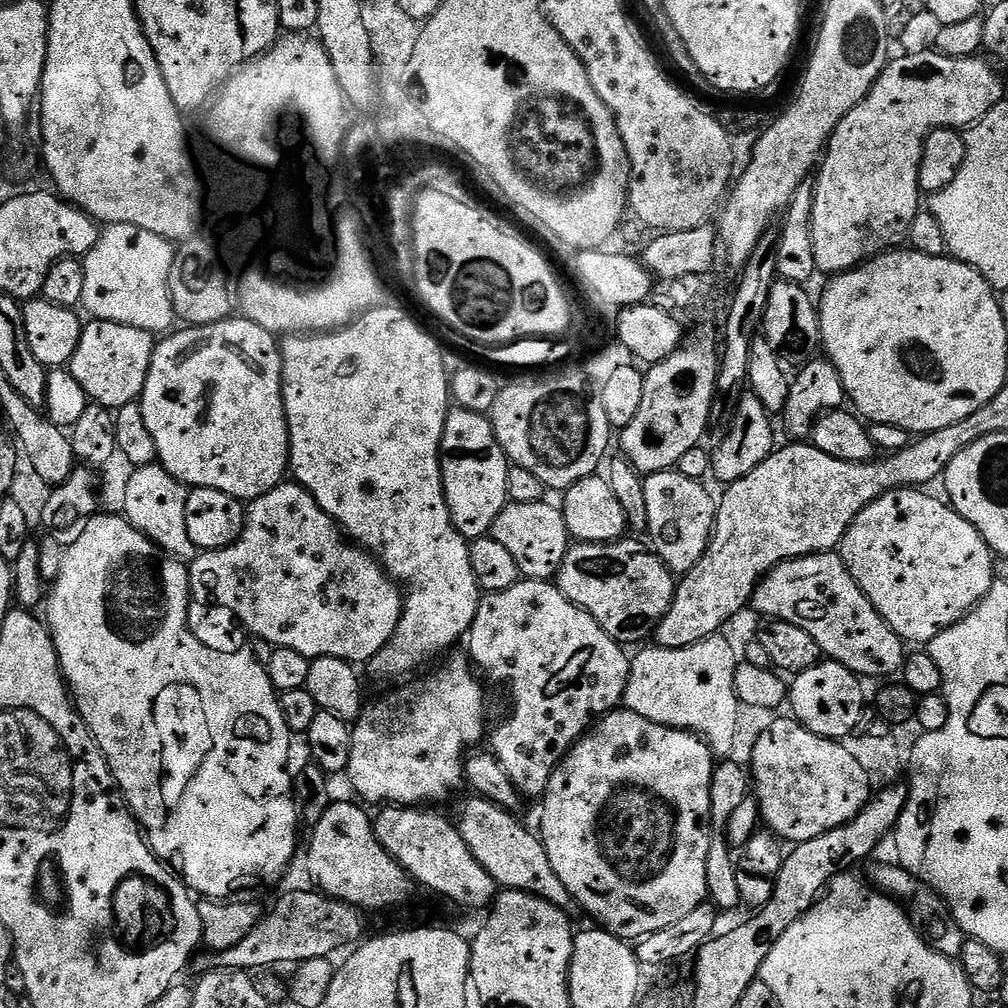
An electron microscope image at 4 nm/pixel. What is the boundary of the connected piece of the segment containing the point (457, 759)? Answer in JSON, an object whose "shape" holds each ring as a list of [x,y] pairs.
{"shape":[[[467,655],[451,656],[443,661],[436,676],[378,697],[355,721],[346,776],[352,779],[352,788],[361,801],[369,800],[379,806],[432,806],[435,800],[446,799],[459,784],[465,783],[466,753],[475,749],[484,736],[484,688],[472,677],[474,668]]]}

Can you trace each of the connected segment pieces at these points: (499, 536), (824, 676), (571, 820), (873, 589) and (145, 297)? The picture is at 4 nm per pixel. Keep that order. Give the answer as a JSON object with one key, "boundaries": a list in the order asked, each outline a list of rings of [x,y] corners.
{"boundaries":[[[[544,500],[521,504],[509,502],[502,514],[494,518],[494,526],[490,533],[513,556],[514,562],[518,562],[521,577],[529,580],[551,581],[570,547],[564,513],[557,505],[555,508],[548,503]]],[[[821,659],[820,663],[805,672],[795,673],[790,684],[791,715],[814,734],[825,736],[827,740],[843,741],[857,731],[865,719],[864,688],[861,677],[837,660]]],[[[617,710],[603,717],[561,760],[552,777],[548,779],[548,788],[542,797],[544,813],[540,816],[540,828],[538,827],[540,841],[544,844],[546,854],[550,858],[550,866],[554,866],[554,874],[558,874],[562,886],[566,886],[573,901],[579,907],[581,904],[596,919],[593,921],[605,932],[612,932],[622,940],[635,942],[641,936],[654,934],[654,930],[666,930],[666,926],[686,918],[690,910],[694,910],[709,899],[706,864],[711,836],[714,833],[710,812],[713,769],[712,749],[699,736],[686,732],[682,728],[667,728],[661,724],[655,724],[642,718],[642,714]]],[[[896,488],[882,494],[854,518],[838,549],[846,570],[850,570],[862,594],[870,598],[874,610],[886,618],[901,640],[909,645],[916,644],[912,646],[927,646],[941,629],[963,619],[990,590],[994,579],[994,553],[982,534],[959,516],[951,504],[943,499],[935,500],[924,492],[927,491]]],[[[110,224],[107,225],[100,233],[100,241],[94,246],[94,250],[90,250],[87,256],[83,257],[84,277],[86,282],[82,285],[82,308],[88,311],[87,314],[94,320],[109,320],[110,322],[118,322],[126,326],[134,326],[138,330],[146,330],[153,334],[164,334],[173,327],[174,313],[172,311],[172,295],[170,294],[170,286],[174,283],[174,265],[176,263],[177,249],[166,238],[162,238],[158,234],[150,234],[150,230],[142,230],[142,226],[130,226],[129,224]]]]}

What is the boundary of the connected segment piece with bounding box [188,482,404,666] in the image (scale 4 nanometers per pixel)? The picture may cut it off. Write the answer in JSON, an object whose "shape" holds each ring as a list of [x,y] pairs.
{"shape":[[[281,482],[274,490],[270,490],[258,499],[251,501],[246,508],[244,529],[238,542],[234,542],[229,548],[219,548],[213,552],[201,551],[196,559],[191,561],[188,570],[188,582],[191,590],[199,597],[215,598],[222,604],[228,605],[229,608],[235,608],[236,618],[248,621],[248,625],[255,628],[258,640],[263,641],[265,645],[272,648],[298,650],[298,654],[302,654],[310,661],[317,660],[319,656],[329,656],[330,658],[346,660],[353,666],[360,666],[373,660],[378,654],[378,650],[382,650],[382,646],[386,646],[395,636],[396,627],[400,621],[400,611],[404,608],[401,585],[385,572],[384,565],[365,549],[349,542],[340,525],[326,515],[322,506],[318,506],[316,499],[301,484],[295,482]]]}

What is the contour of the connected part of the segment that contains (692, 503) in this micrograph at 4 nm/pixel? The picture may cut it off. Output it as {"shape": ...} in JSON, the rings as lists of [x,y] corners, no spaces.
{"shape":[[[679,470],[651,473],[645,479],[646,490],[646,518],[648,519],[647,539],[653,540],[654,551],[660,561],[669,568],[673,574],[683,574],[692,569],[704,556],[708,543],[712,537],[712,527],[716,525],[717,501],[712,500],[710,493],[704,489],[705,485],[698,480],[686,478]]]}

